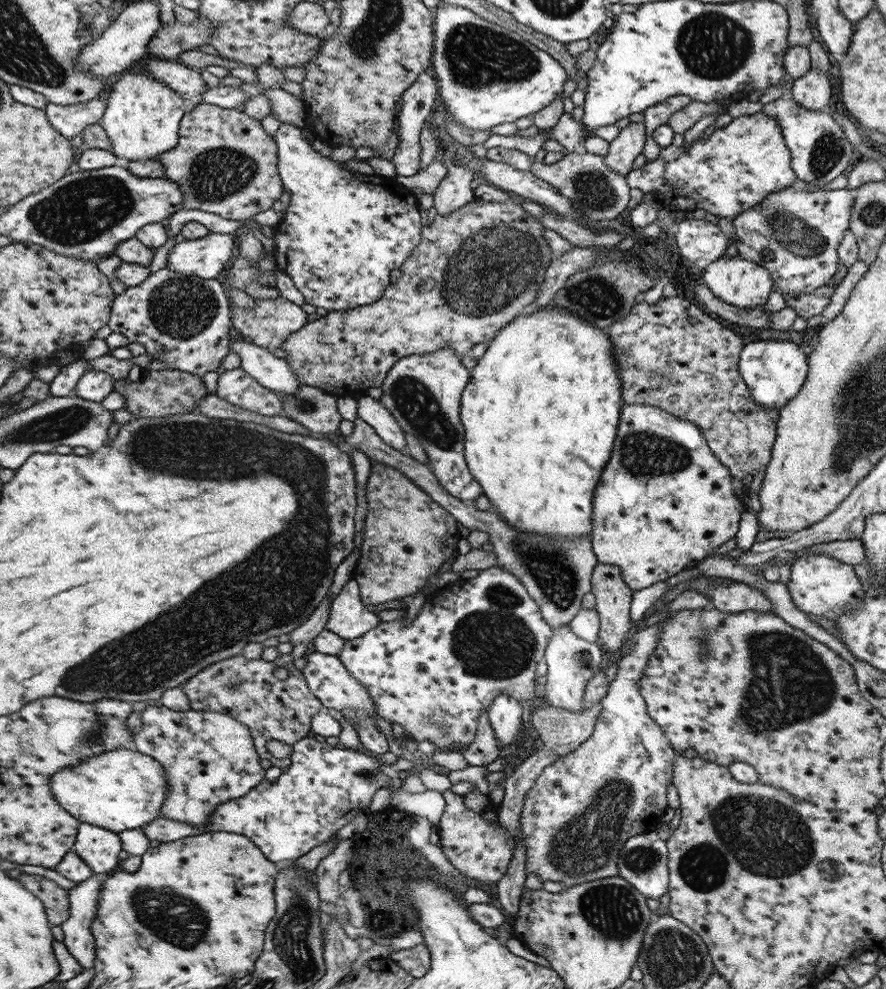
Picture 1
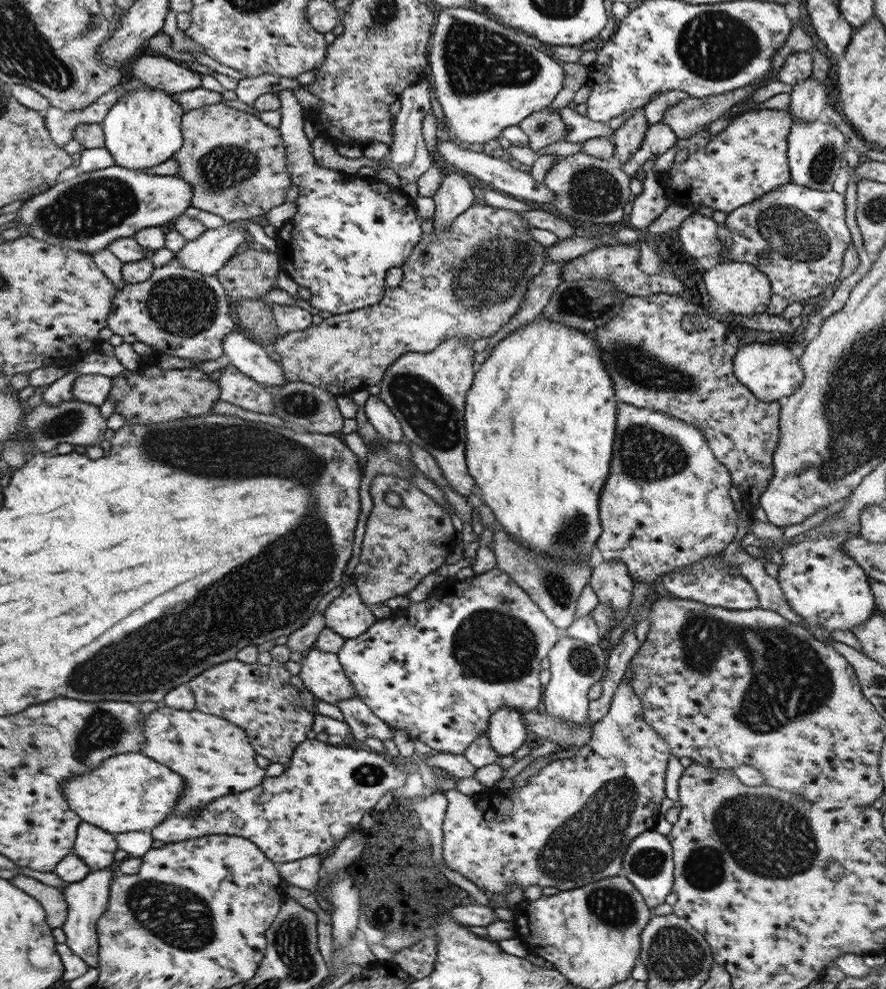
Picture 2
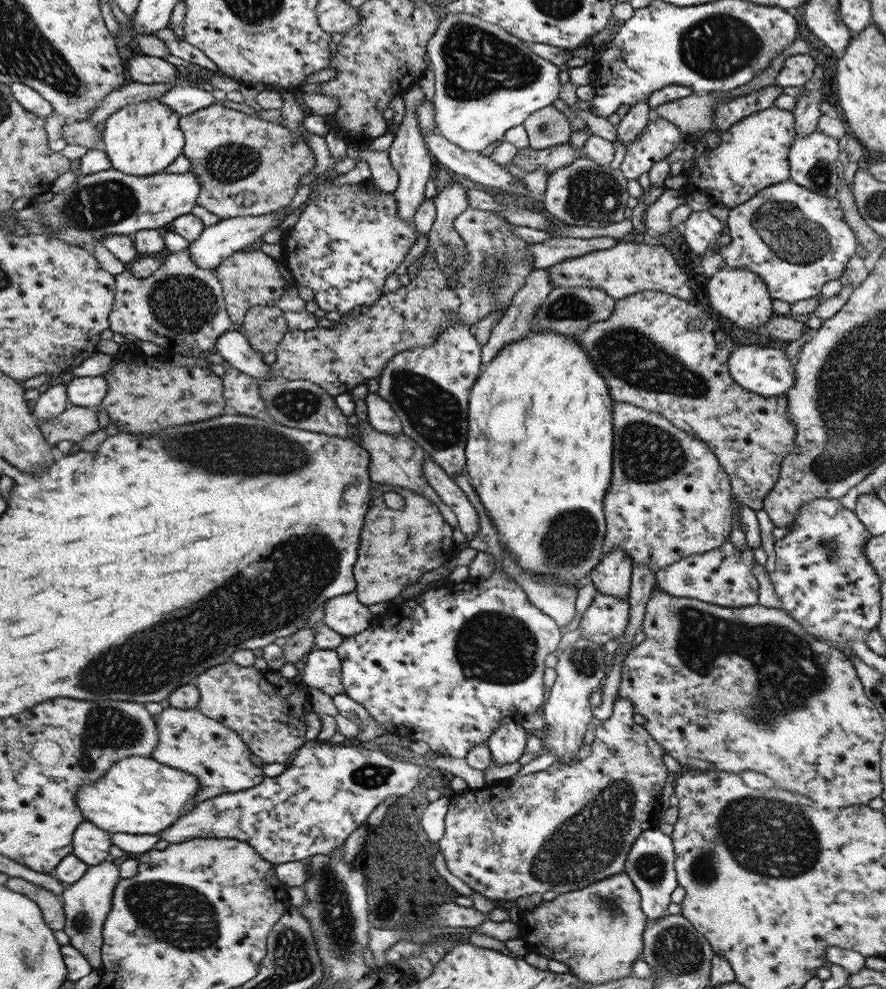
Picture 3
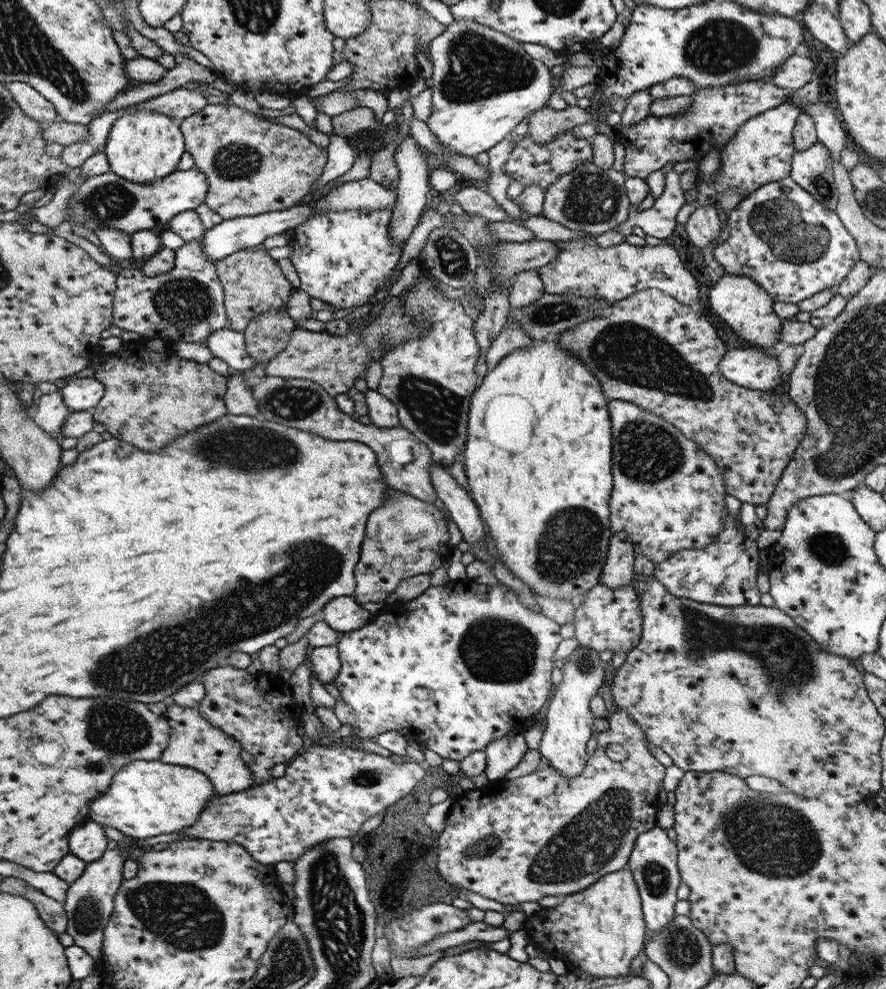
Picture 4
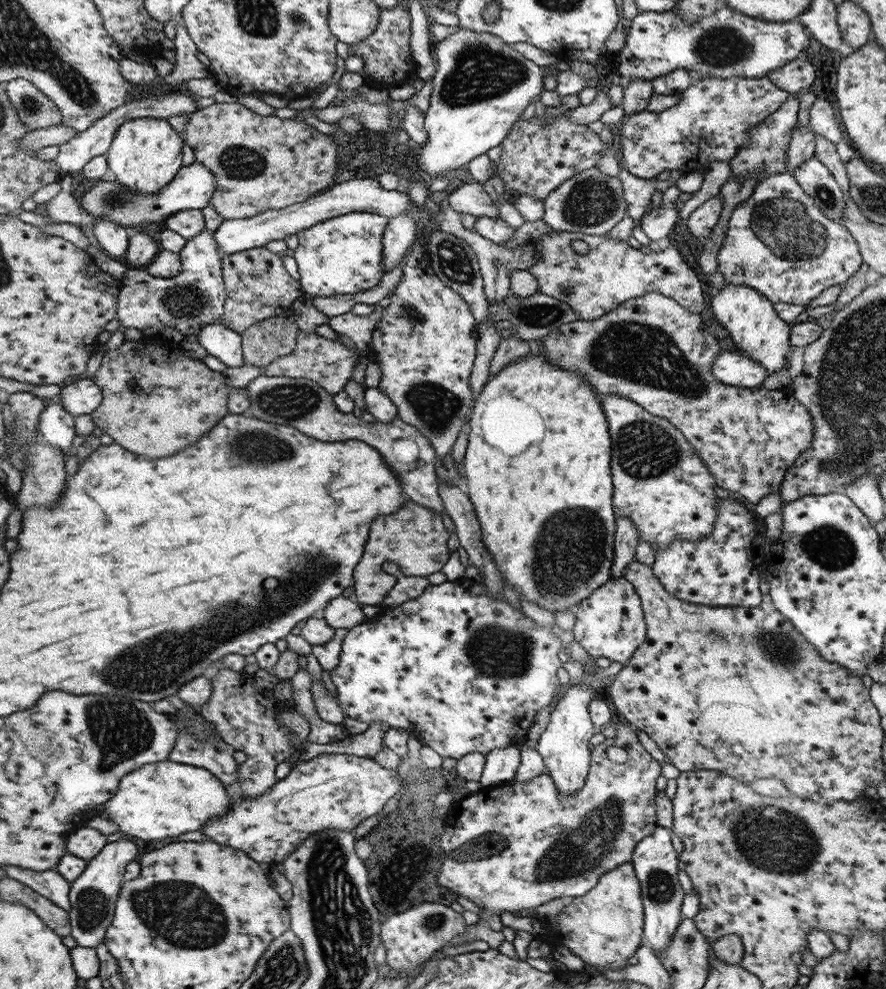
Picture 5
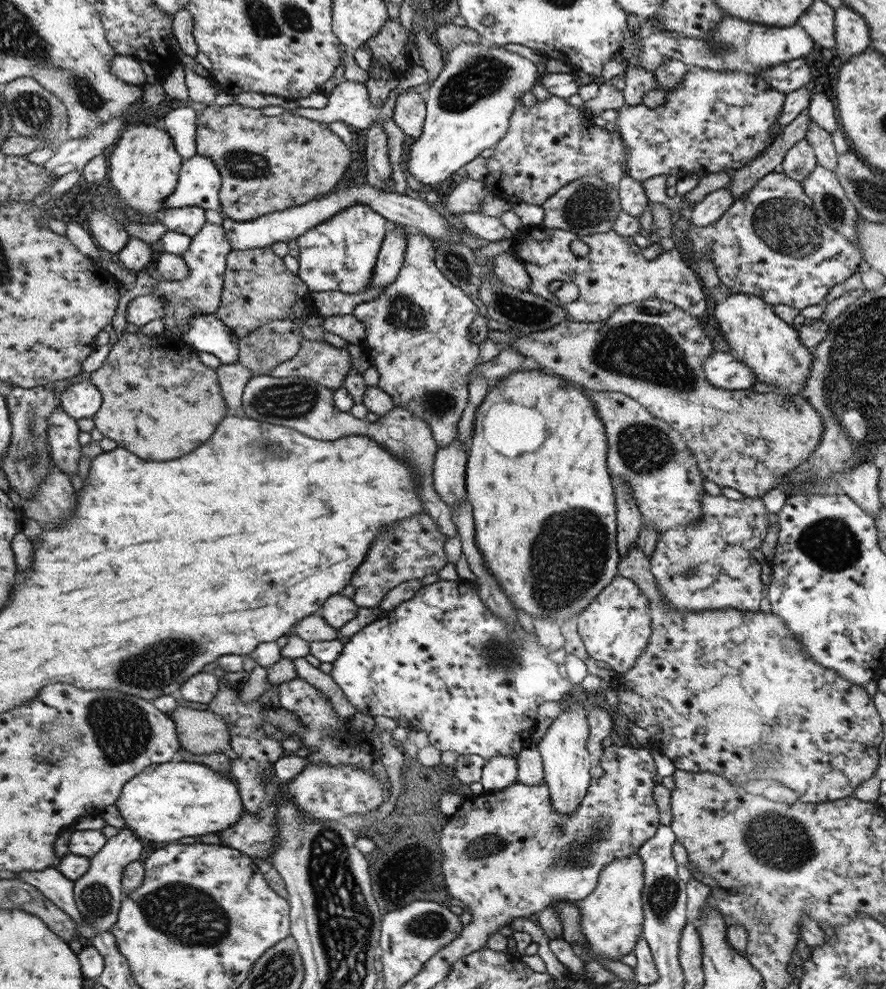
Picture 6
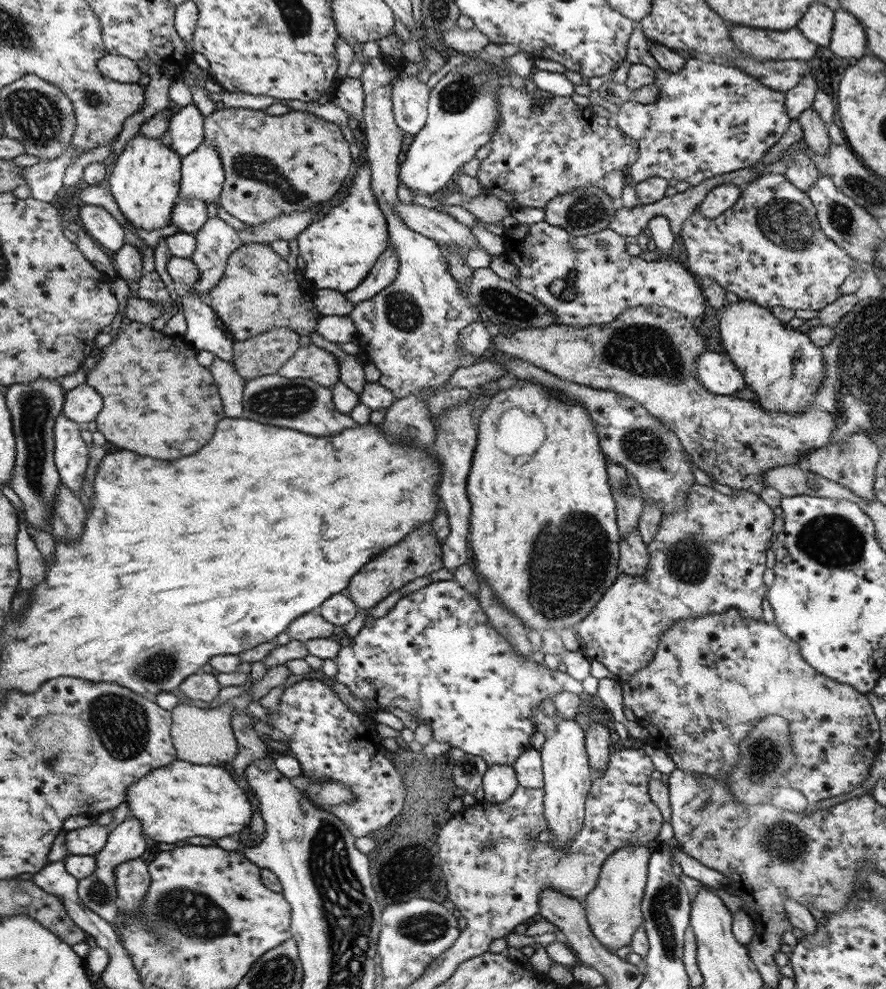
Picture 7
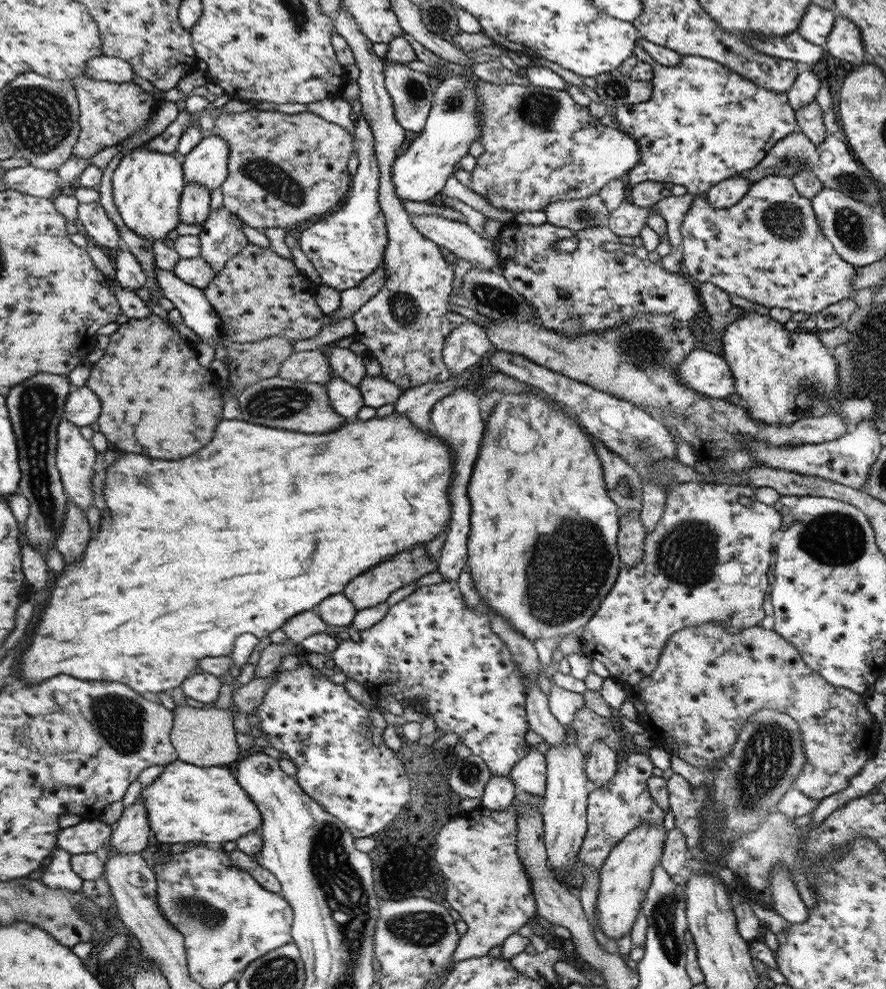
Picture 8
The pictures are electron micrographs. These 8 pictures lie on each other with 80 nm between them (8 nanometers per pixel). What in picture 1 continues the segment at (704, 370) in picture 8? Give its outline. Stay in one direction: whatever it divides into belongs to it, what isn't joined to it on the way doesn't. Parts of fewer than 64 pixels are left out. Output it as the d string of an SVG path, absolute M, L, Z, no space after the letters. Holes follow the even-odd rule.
M752 341L744 346L739 370L750 388L752 398L761 407L780 412L781 408L799 394L808 372L807 350L792 341Z

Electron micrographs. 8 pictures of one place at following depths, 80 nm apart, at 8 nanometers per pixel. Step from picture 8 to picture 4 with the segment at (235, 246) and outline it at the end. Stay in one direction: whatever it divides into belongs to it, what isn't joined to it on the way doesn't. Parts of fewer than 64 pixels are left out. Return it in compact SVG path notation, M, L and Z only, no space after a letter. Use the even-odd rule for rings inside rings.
M198 239L184 243L175 250L175 268L166 274L149 277L140 269L125 264L119 273L119 290L115 293L114 326L122 331L136 332L144 337L166 337L175 341L205 344L211 332L231 325L224 314L225 292L215 262L203 251L203 240Z

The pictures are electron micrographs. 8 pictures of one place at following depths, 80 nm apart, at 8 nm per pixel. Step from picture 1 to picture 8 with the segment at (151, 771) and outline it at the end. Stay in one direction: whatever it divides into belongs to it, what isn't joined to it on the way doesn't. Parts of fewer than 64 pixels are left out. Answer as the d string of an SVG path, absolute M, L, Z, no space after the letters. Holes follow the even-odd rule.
M179 758L166 765L166 769L158 776L154 783L142 789L138 800L142 800L148 811L151 831L159 842L176 844L202 844L221 847L224 843L236 841L248 832L254 832L263 826L261 814L251 796L239 785L239 781L230 769L224 766L194 766Z

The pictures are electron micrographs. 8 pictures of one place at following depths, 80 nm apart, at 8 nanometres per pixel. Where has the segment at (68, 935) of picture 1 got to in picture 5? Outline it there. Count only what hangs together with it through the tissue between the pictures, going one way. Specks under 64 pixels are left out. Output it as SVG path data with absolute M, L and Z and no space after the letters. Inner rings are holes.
M121 838L110 842L98 856L88 861L84 872L75 881L70 882L71 909L68 912L71 917L71 935L76 939L78 946L95 949L104 942L107 928L114 920L116 901L124 883L124 873L136 856L138 846L132 840Z

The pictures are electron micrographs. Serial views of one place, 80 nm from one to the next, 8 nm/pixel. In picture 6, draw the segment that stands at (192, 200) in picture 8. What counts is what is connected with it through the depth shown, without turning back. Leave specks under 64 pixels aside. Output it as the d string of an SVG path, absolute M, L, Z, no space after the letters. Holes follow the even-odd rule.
M183 206L179 209L167 208L165 217L161 221L168 230L193 237L207 221L205 210L199 206Z

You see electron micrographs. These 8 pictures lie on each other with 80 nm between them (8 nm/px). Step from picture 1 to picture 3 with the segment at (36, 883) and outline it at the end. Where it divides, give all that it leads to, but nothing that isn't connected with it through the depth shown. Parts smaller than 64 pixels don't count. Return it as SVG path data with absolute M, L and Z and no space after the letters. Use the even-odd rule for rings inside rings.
M8 877L5 886L35 899L43 911L43 918L52 930L66 928L66 910L62 897L58 894L54 894L44 886L36 886L34 882L28 882L24 878Z

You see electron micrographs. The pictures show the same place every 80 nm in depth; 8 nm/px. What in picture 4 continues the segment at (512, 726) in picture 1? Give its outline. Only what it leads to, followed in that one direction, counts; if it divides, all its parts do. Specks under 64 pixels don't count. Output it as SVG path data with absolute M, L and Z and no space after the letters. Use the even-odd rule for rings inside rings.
M512 732L510 736L497 738L483 751L486 757L485 774L488 780L504 779L507 772L514 768L529 748L524 741L524 733Z

